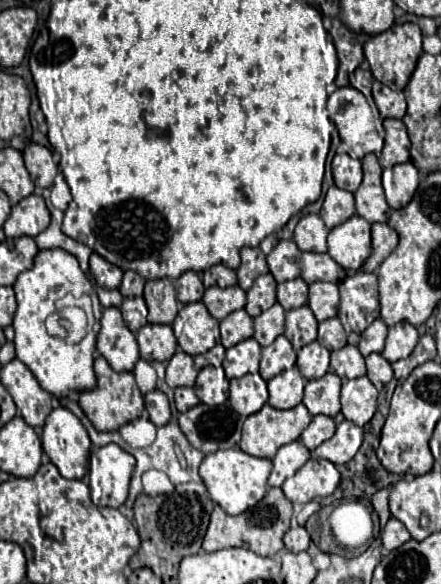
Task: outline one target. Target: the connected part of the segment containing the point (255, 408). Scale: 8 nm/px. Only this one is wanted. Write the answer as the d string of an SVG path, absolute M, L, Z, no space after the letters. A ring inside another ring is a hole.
M245 374L241 378L231 380L229 402L237 414L251 416L259 412L267 398L267 382L259 374Z

